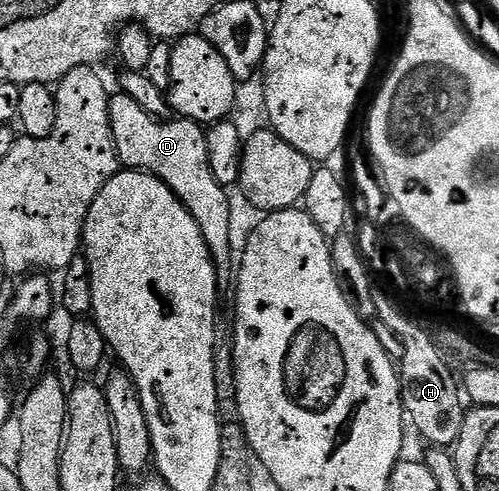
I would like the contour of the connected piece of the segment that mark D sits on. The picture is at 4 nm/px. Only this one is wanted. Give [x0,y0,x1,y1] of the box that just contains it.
[109,95,234,267]

